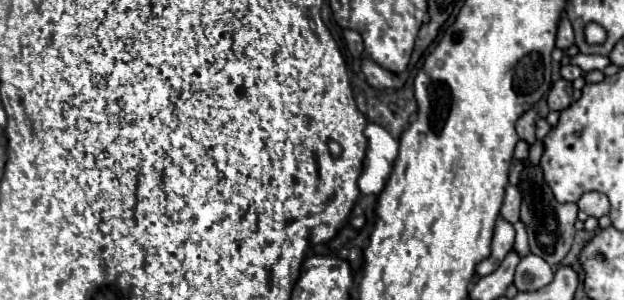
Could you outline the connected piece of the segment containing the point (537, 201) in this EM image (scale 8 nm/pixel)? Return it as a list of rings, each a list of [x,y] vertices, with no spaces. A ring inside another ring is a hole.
[[[524,163],[524,169],[520,171],[520,185],[522,193],[522,215],[520,221],[528,229],[528,239],[530,239],[530,251],[542,259],[546,259],[550,265],[558,265],[566,253],[572,247],[574,241],[574,223],[576,223],[576,213],[578,207],[576,203],[558,203],[556,197],[552,195],[552,189],[548,187],[544,179],[544,171],[540,165]]]

